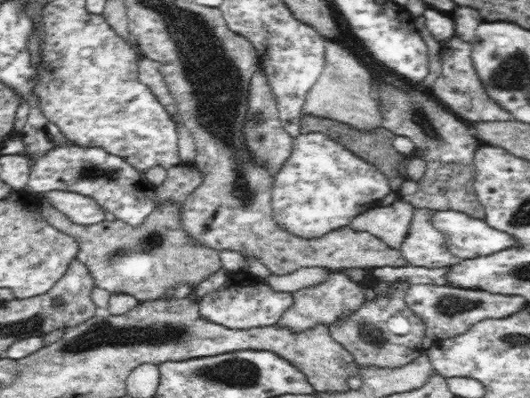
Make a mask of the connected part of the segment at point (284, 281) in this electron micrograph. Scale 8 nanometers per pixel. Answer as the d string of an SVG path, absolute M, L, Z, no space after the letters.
M301 268L301 270L293 272L293 274L287 274L287 276L271 274L271 276L261 278L261 280L263 280L263 284L271 286L277 292L291 292L293 294L293 292L297 292L301 288L323 282L327 278L327 272L331 272L331 270L325 270L325 268Z

